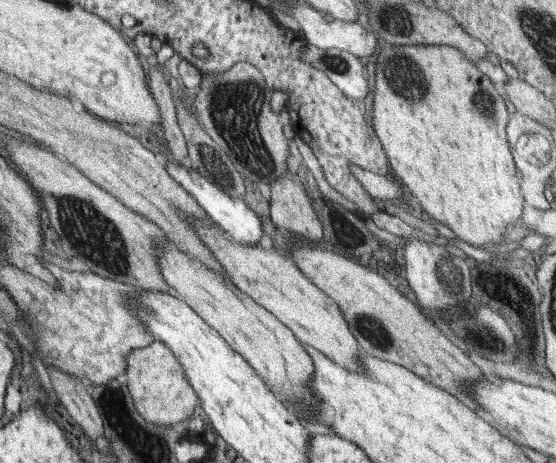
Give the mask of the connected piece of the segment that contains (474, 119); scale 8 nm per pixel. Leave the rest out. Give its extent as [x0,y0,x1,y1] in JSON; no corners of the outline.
[371,43,526,249]

